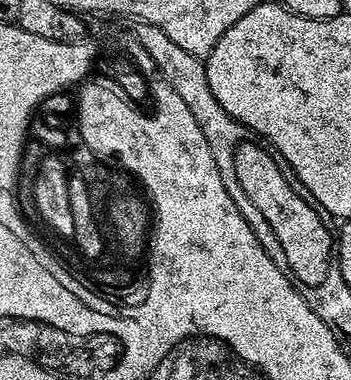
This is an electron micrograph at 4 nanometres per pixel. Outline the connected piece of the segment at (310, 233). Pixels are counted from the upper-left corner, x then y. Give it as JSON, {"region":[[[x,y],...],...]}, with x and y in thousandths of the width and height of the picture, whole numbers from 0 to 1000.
{"region":[[[698,371],[675,392],[670,405],[675,479],[687,487],[689,503],[709,516],[709,529],[721,529],[724,545],[761,574],[789,634],[801,634],[801,655],[812,655],[812,679],[823,687],[823,718],[838,742],[863,755],[917,758],[940,708],[943,716],[949,708],[949,608],[932,600],[934,579],[915,563],[912,547],[823,468],[798,421],[746,374],[738,376]]]}

